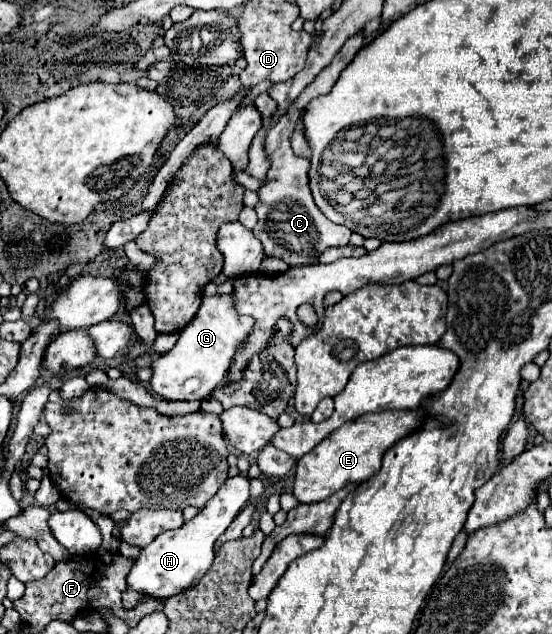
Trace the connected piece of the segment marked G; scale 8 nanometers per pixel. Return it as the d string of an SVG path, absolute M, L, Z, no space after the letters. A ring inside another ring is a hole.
M213 294L205 296L193 322L179 332L177 344L161 354L151 370L151 390L165 400L205 400L215 386L219 386L235 360L237 350L241 350L255 330L255 320L249 316L239 316L233 308L235 294Z

